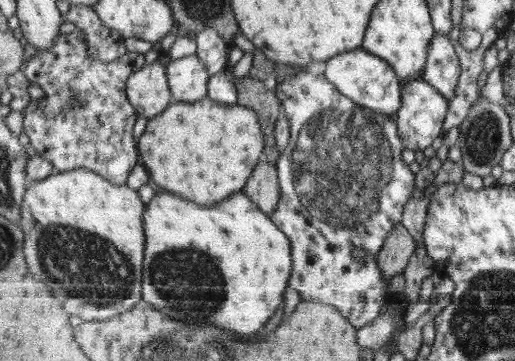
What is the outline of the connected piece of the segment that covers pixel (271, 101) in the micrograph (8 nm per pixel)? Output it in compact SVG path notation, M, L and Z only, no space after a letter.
M249 75L241 79L235 79L238 89L238 104L243 107L253 108L261 117L262 130L266 137L264 160L276 164L282 155L276 140L276 125L285 117L284 105L280 101L268 81L259 81Z

